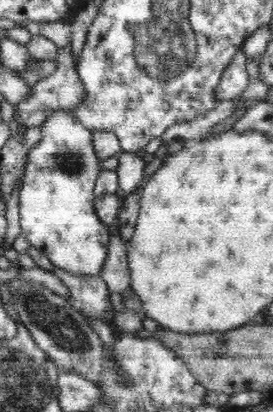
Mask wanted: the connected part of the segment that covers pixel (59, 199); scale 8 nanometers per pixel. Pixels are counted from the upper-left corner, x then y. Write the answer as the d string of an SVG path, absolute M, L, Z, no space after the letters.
M55 109L54 112L50 114L42 124L42 136L39 137L39 140L35 142L34 146L30 148L30 152L26 156L26 170L24 170L23 178L21 181L20 191L19 191L19 208L20 208L20 226L21 234L23 234L27 241L38 248L40 252L46 254L47 258L55 266L59 266L76 276L99 276L106 264L106 256L108 252L108 244L110 242L111 232L113 228L110 226L104 225L98 217L97 211L94 208L95 196L94 196L94 184L96 184L96 178L98 178L99 172L102 170L100 165L101 161L97 158L97 153L93 147L93 133L80 120L77 120L77 117L72 115L71 110L65 109Z

